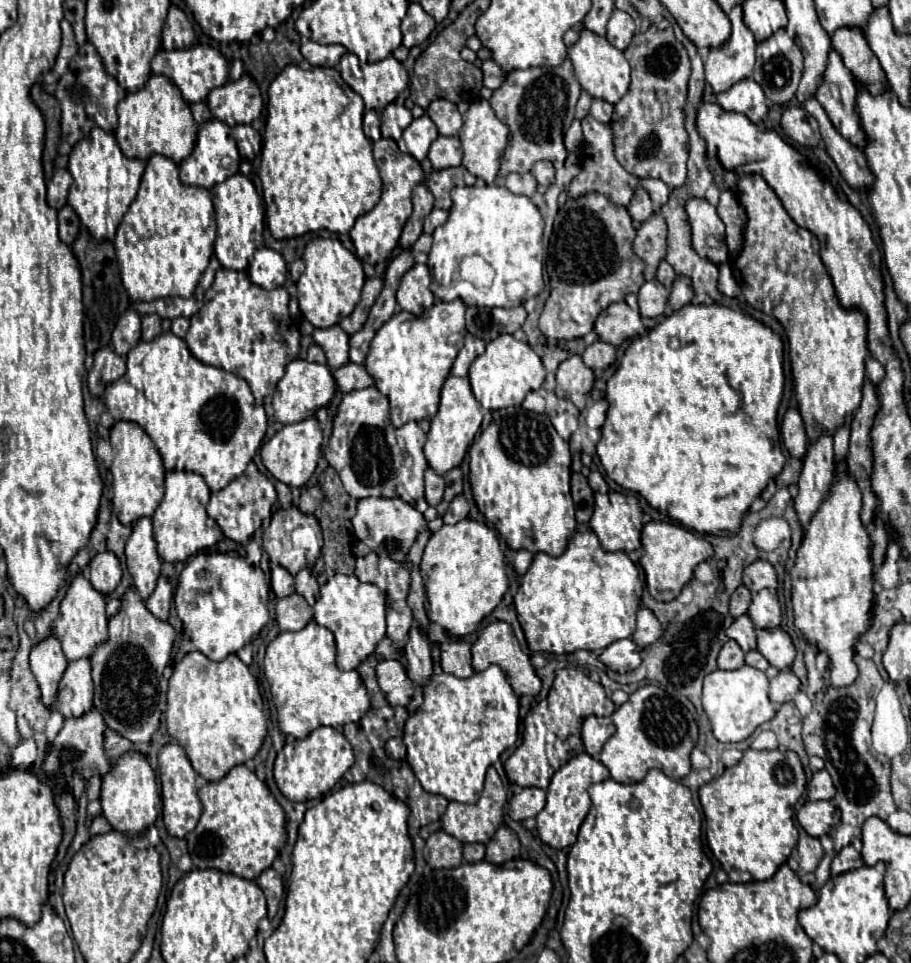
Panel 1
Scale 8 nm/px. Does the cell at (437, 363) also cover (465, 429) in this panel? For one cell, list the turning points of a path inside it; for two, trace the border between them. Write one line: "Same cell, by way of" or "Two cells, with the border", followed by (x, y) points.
Two cells, with the border (431, 419), (438, 413), (442, 386), (444, 385), (444, 382), (448, 379), (448, 376), (451, 375)

